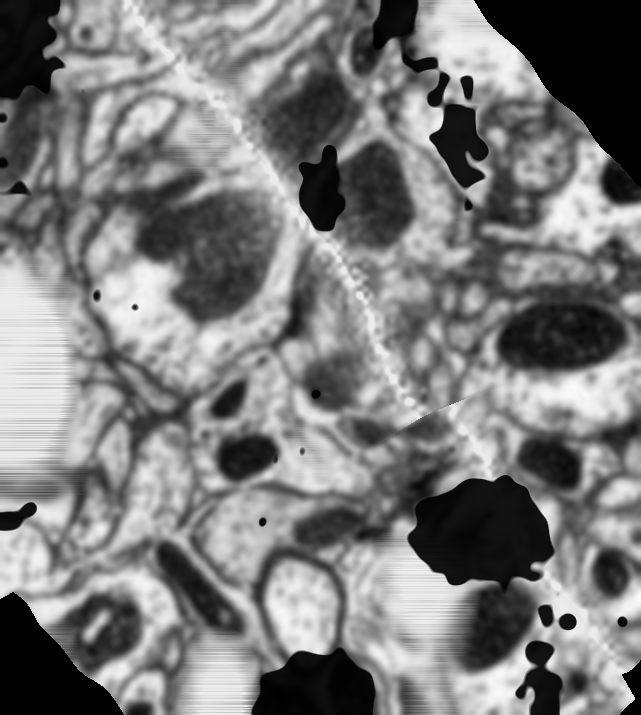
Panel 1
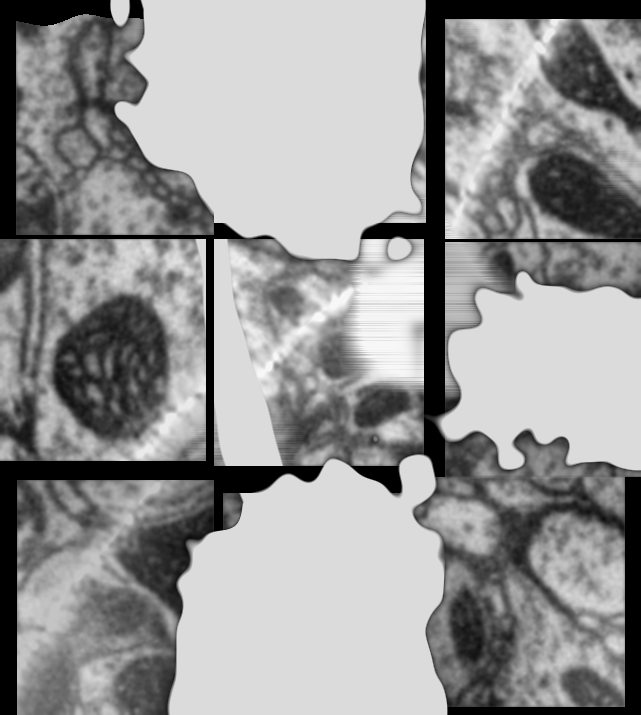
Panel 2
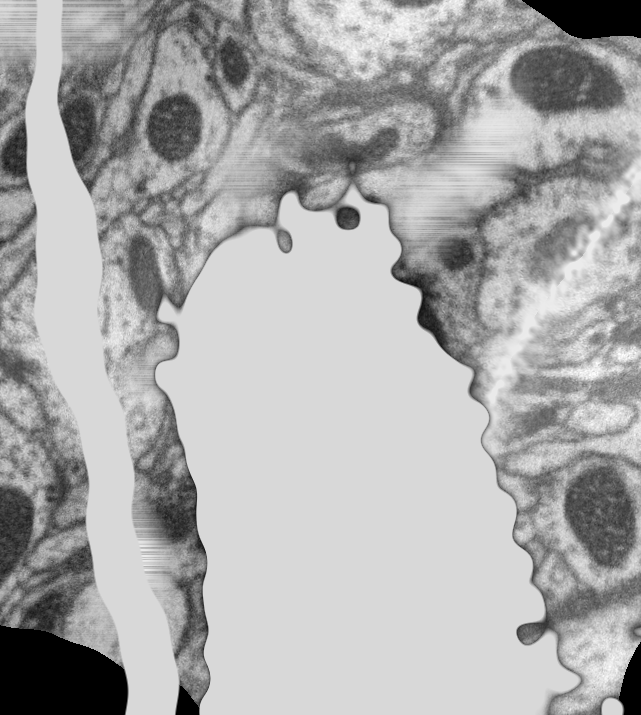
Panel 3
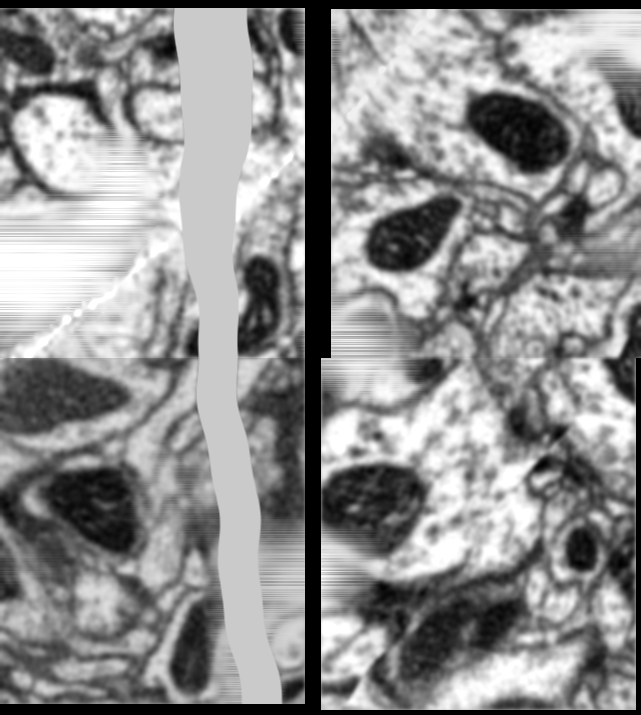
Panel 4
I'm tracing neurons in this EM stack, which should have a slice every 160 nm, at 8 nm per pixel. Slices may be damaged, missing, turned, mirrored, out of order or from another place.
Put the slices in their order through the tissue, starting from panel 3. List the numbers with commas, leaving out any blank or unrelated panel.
3, 1, 4, 2

